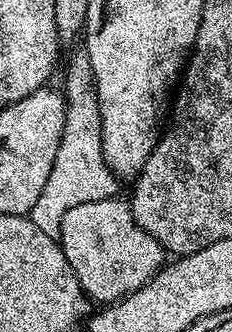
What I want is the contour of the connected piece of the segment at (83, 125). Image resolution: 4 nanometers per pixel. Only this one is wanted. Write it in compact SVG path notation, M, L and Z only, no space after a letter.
M79 48L72 56L63 76L61 90L65 95L65 113L61 140L57 144L57 156L53 156L49 180L45 180L45 188L41 188L41 196L37 199L37 204L33 204L29 215L31 222L37 224L41 232L52 236L58 235L61 220L65 212L69 212L69 208L77 208L77 204L114 198L118 191L115 189L121 185L120 179L105 160L104 147L101 144L101 104L86 49Z

